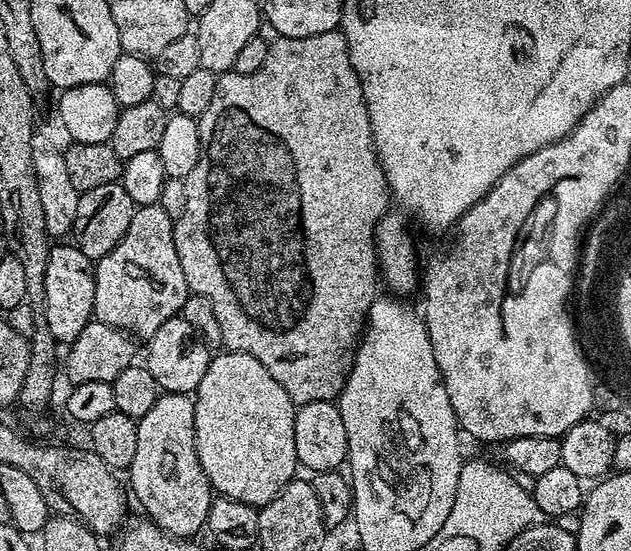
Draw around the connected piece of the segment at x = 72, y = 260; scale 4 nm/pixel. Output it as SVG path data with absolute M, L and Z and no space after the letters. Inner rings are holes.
M53 244L47 256L47 276L45 277L45 319L54 343L73 343L85 325L94 321L95 304L95 262L83 256L75 244Z

